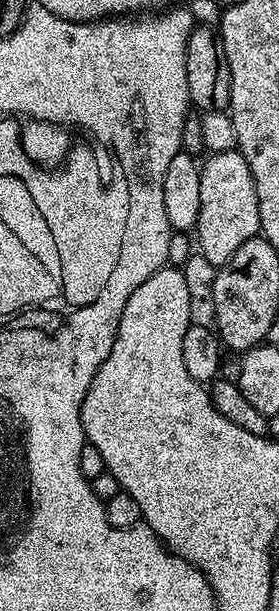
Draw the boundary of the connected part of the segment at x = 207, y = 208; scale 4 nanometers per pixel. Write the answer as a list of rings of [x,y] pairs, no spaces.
[[[215,152],[205,158],[199,178],[199,218],[195,229],[195,244],[207,261],[220,266],[227,263],[231,254],[243,246],[243,242],[260,233],[259,198],[251,178],[251,166],[247,166],[247,158],[243,158],[241,152]]]

